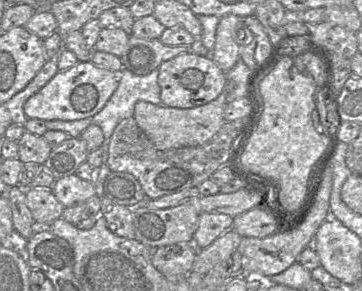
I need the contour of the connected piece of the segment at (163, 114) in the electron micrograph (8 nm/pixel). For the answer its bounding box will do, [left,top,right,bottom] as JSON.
[133,81,234,150]

